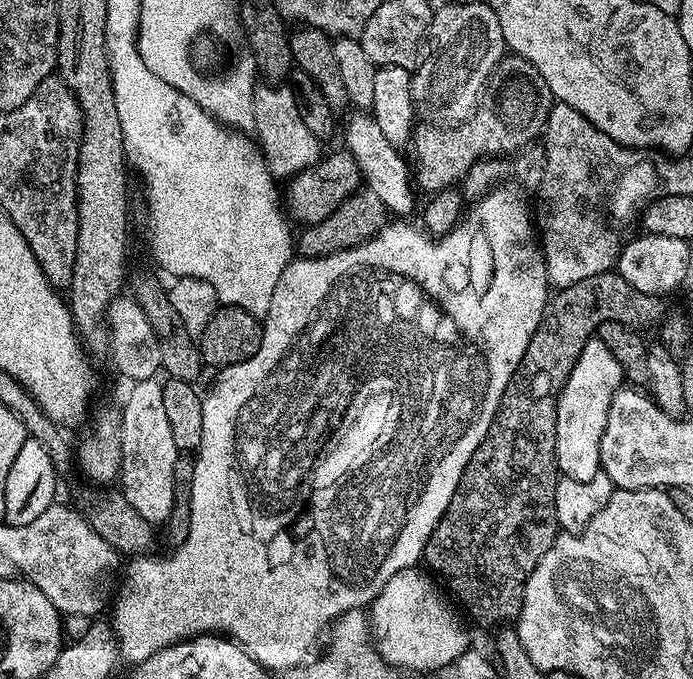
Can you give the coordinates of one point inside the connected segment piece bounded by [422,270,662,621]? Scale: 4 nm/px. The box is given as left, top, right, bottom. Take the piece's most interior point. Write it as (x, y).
(502, 518)

